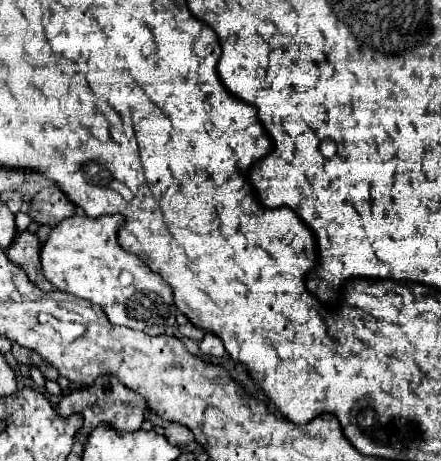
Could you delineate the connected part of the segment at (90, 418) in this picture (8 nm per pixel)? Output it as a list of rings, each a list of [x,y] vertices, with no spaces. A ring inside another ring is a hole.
[[[101,375],[93,385],[71,389],[69,393],[63,395],[63,399],[59,403],[59,415],[71,415],[71,413],[81,413],[83,415],[83,427],[75,435],[75,439],[81,445],[87,439],[85,435],[89,435],[89,431],[93,431],[93,427],[97,427],[99,423],[113,425],[119,431],[137,431],[137,429],[141,429],[147,411],[149,411],[147,401],[139,393],[133,393],[129,387],[125,387],[117,379],[117,375]]]

